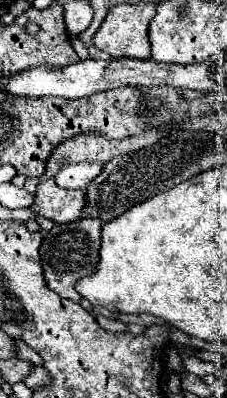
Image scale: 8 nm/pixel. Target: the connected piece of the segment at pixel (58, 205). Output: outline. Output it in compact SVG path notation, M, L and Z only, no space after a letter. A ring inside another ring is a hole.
M43 180L37 184L31 210L41 218L49 218L57 224L67 224L79 218L83 206L85 206L83 190L65 190L59 188L55 180Z

